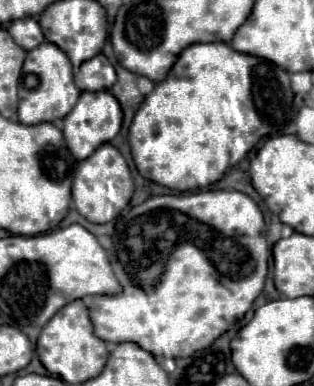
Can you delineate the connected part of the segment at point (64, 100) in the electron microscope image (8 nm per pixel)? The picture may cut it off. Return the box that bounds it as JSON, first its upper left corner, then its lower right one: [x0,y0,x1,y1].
[18,41,80,125]

